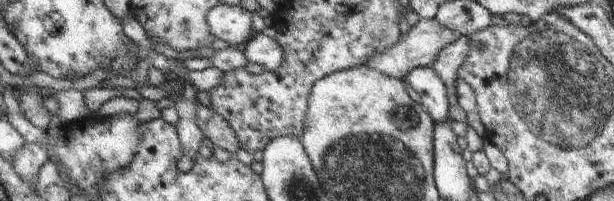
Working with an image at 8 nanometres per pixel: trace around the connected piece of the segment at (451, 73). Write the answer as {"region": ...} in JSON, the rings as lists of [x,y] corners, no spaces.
{"region":[[[459,35],[453,43],[445,45],[437,53],[437,57],[433,59],[435,63],[431,63],[431,69],[437,73],[446,87],[449,117],[453,121],[466,121],[464,112],[456,99],[456,84],[458,82],[456,71],[465,59],[467,59],[469,40],[467,36]]]}

